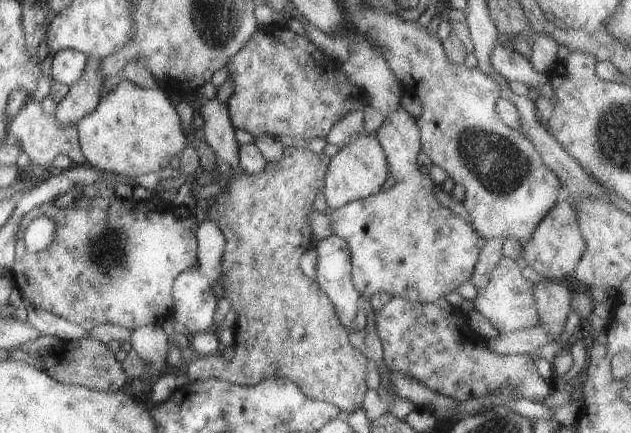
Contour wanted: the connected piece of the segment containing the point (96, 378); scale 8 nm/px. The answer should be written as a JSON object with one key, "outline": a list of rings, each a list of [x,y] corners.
{"outline":[[[86,336],[75,341],[61,342],[58,346],[43,348],[34,354],[28,353],[28,355],[36,358],[39,368],[59,383],[82,385],[100,392],[120,391],[127,385],[127,378],[121,367],[121,362],[116,360],[106,343],[88,339]]]}

